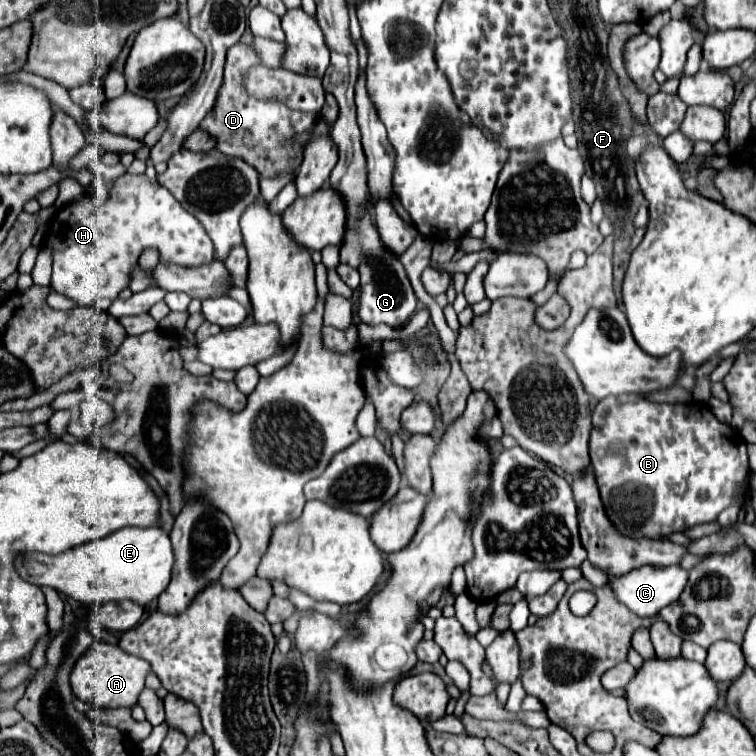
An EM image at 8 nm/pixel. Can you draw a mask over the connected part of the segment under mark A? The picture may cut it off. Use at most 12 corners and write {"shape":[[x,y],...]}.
{"shape":[[92,642],[70,672],[74,696],[132,708],[150,664]]}

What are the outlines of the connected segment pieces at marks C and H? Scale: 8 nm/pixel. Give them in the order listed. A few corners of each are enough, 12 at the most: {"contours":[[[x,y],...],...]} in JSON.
{"contours":[[[640,566],[610,584],[640,618],[678,600],[682,566]],[[146,174],[48,224],[52,290],[118,298],[146,248],[214,260],[204,226]]]}

